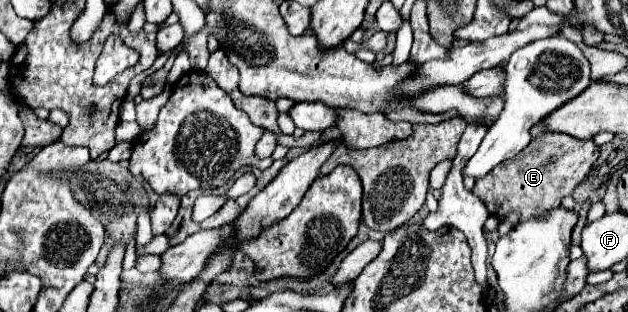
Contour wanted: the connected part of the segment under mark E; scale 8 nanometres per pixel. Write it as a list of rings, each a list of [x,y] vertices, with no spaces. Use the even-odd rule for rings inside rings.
[[[546,132],[534,138],[532,144],[518,154],[518,158],[506,160],[490,170],[490,174],[484,178],[478,178],[472,192],[482,198],[490,214],[496,218],[504,218],[512,210],[520,212],[520,220],[542,216],[544,212],[560,206],[560,200],[570,196],[576,184],[588,178],[598,154],[600,148],[594,144],[594,140],[578,140],[570,138],[568,134]]]

